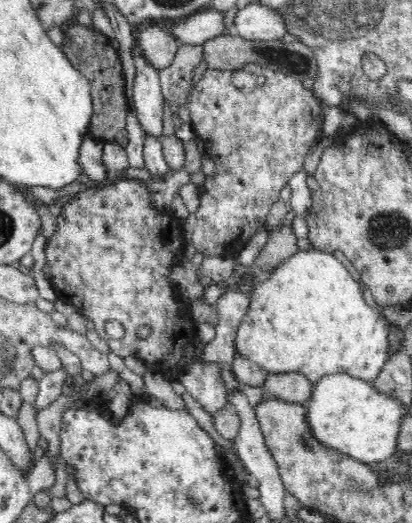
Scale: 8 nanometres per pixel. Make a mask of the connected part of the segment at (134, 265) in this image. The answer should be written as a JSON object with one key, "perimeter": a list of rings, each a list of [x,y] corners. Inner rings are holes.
{"perimeter":[[[121,178],[113,181],[112,184],[107,183],[102,186],[97,185],[96,187],[86,188],[67,199],[63,199],[61,213],[56,217],[56,229],[54,230],[54,233],[47,238],[44,245],[44,252],[46,256],[46,263],[50,270],[47,276],[54,286],[54,290],[57,292],[57,299],[63,300],[69,305],[73,305],[85,320],[91,320],[96,332],[109,345],[111,352],[113,352],[115,356],[120,359],[125,358],[126,356],[142,358],[146,368],[148,370],[153,370],[154,372],[161,372],[167,375],[182,372],[184,366],[187,365],[183,362],[185,350],[189,348],[191,343],[195,342],[197,336],[194,330],[194,321],[192,318],[189,316],[187,318],[175,318],[175,316],[179,316],[179,314],[181,314],[182,310],[184,311],[184,314],[187,314],[188,309],[182,309],[180,306],[180,302],[178,301],[181,300],[180,297],[182,298],[184,296],[180,294],[175,283],[171,282],[171,279],[167,277],[167,274],[173,270],[173,266],[177,266],[180,260],[187,256],[189,248],[185,242],[182,221],[175,218],[170,209],[159,211],[155,206],[153,206],[149,190],[147,189],[147,186],[143,185],[143,182],[139,182],[134,179]],[[108,320],[117,320],[117,322],[121,323],[121,326],[123,326],[125,330],[125,334],[122,339],[113,339],[105,333],[104,324]],[[141,324],[147,324],[151,328],[151,332],[145,340],[139,340],[137,337],[137,327],[141,326]]]}

